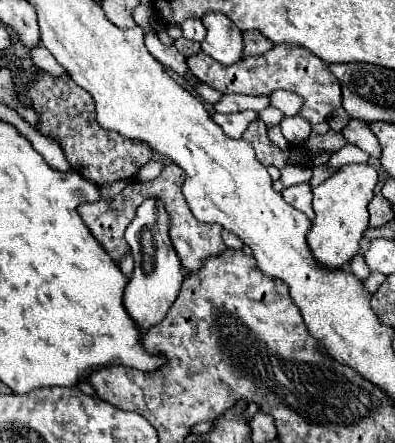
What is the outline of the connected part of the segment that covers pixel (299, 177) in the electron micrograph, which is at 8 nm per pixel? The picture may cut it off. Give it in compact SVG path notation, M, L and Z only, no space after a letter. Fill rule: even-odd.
M287 165L281 169L281 181L285 187L307 183L311 175L313 175L311 167L305 167L305 165Z

